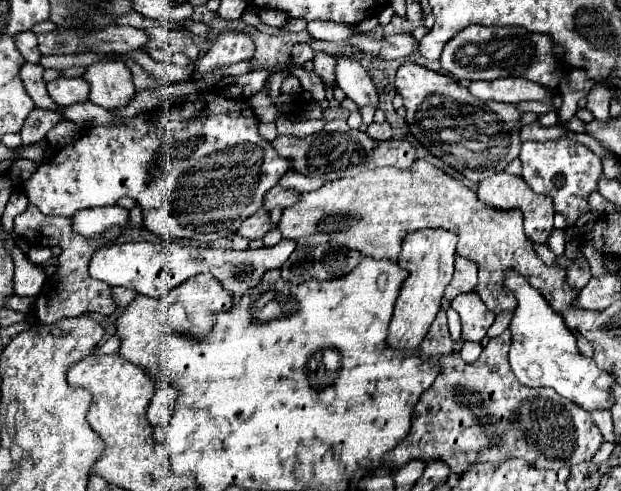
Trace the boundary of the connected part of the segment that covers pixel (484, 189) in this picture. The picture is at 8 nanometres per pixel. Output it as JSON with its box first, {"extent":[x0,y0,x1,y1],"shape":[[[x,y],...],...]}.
{"extent":[478,172,554,244],"shape":[[[506,172],[494,174],[494,178],[486,178],[486,182],[480,182],[478,186],[478,198],[494,208],[502,208],[502,210],[510,210],[510,208],[520,208],[524,214],[524,230],[526,236],[532,242],[544,244],[552,232],[552,218],[554,218],[554,206],[552,206],[552,198],[542,196],[542,194],[534,194],[528,186],[528,182],[520,176],[510,176]]]}

